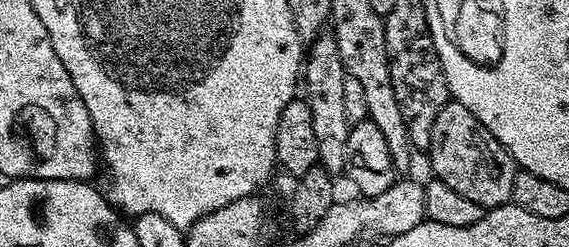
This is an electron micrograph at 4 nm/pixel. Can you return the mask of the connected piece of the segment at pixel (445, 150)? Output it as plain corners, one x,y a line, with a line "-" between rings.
449,101
444,108
440,108
440,116
436,116
436,124
432,124
432,140
428,151
430,166
433,177
439,178
448,188
453,188
455,192
461,192
467,200
476,200
483,208
493,208
495,206
505,206
510,202
512,196
512,180
516,173
516,163
514,157
503,148
500,140
464,108
464,104
456,101

